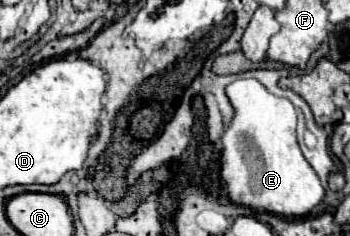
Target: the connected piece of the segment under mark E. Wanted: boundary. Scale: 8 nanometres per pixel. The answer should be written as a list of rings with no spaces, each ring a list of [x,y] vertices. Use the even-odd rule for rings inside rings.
[[[235,80],[227,86],[227,96],[235,108],[235,118],[225,130],[223,156],[221,156],[221,178],[227,184],[227,194],[233,204],[251,206],[255,210],[267,210],[285,218],[303,218],[315,206],[319,206],[325,198],[325,188],[321,186],[319,176],[311,168],[311,164],[303,158],[301,148],[297,144],[295,128],[297,128],[297,112],[287,98],[279,98],[271,94],[257,80]]]

